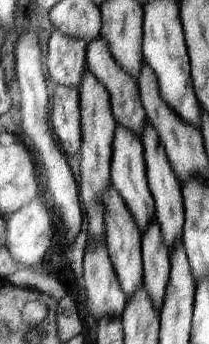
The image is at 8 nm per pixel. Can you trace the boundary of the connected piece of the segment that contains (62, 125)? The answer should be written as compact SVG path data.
M57 86L54 91L50 115L52 131L63 154L73 156L82 146L80 93L63 86Z

